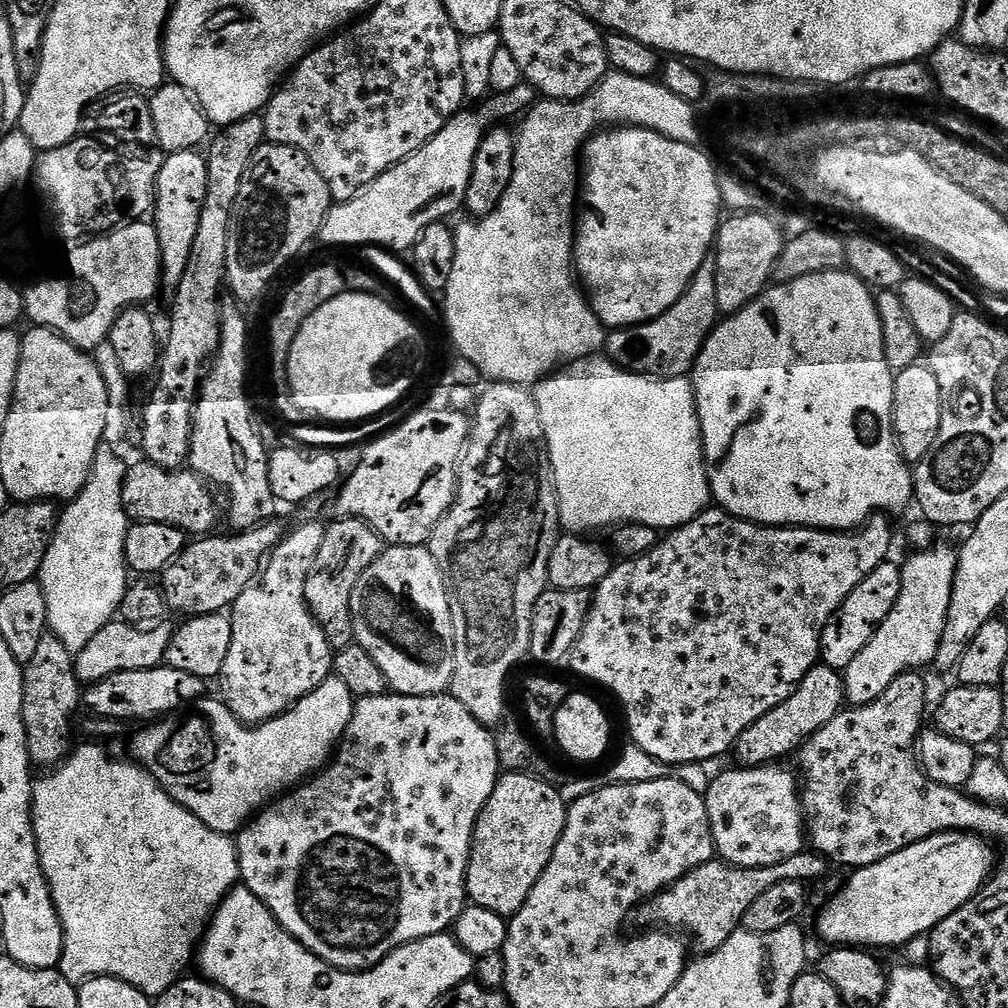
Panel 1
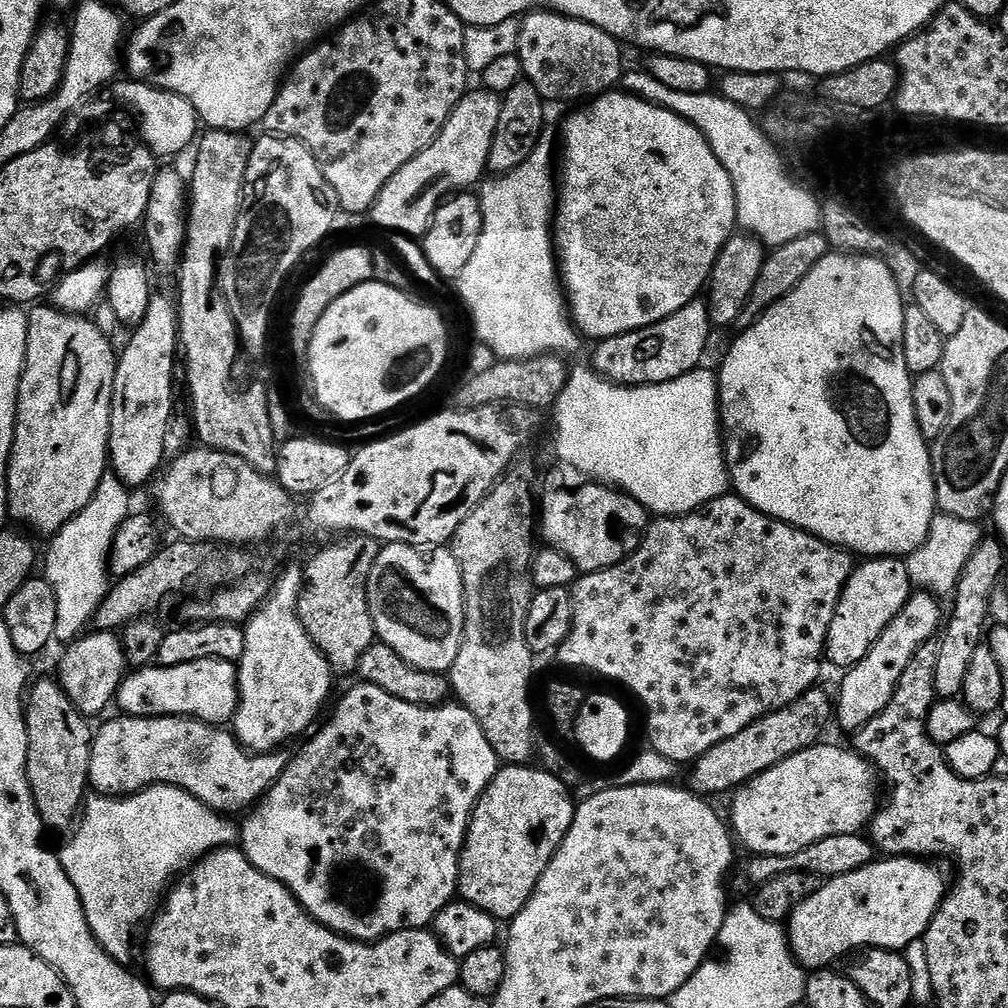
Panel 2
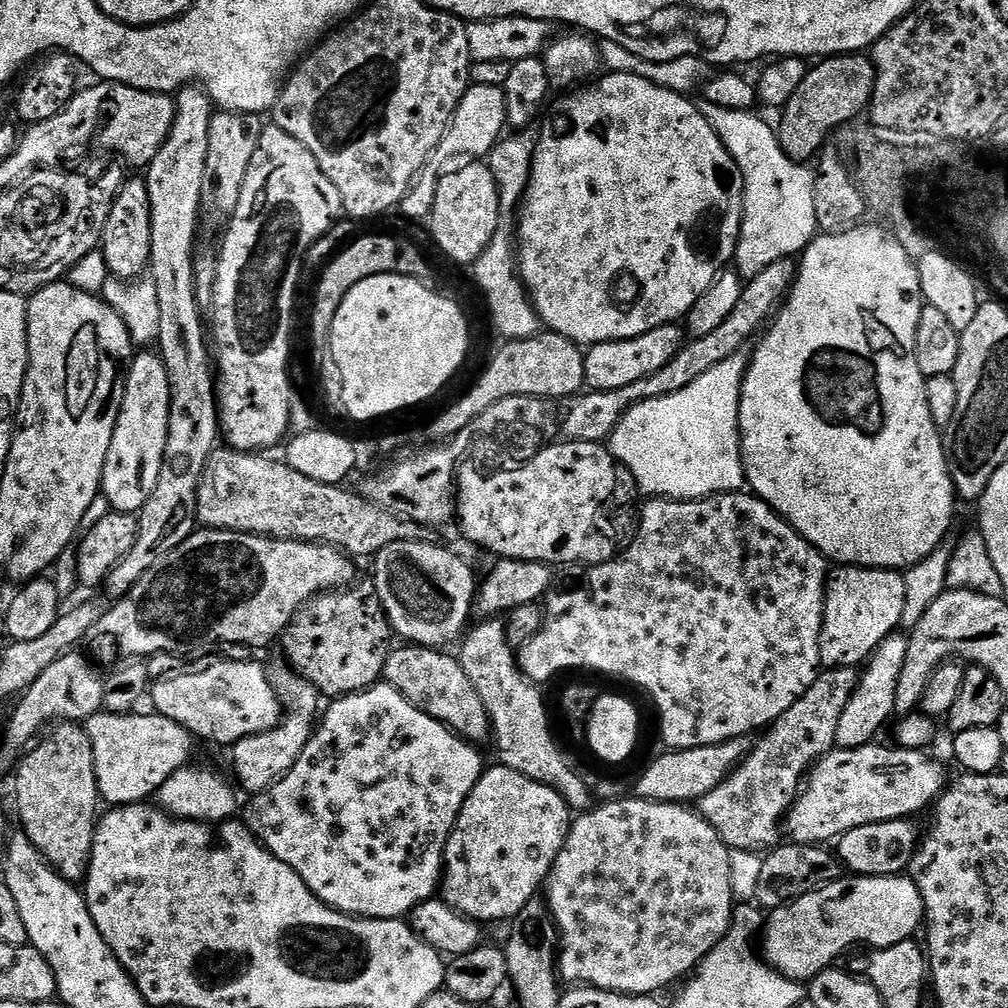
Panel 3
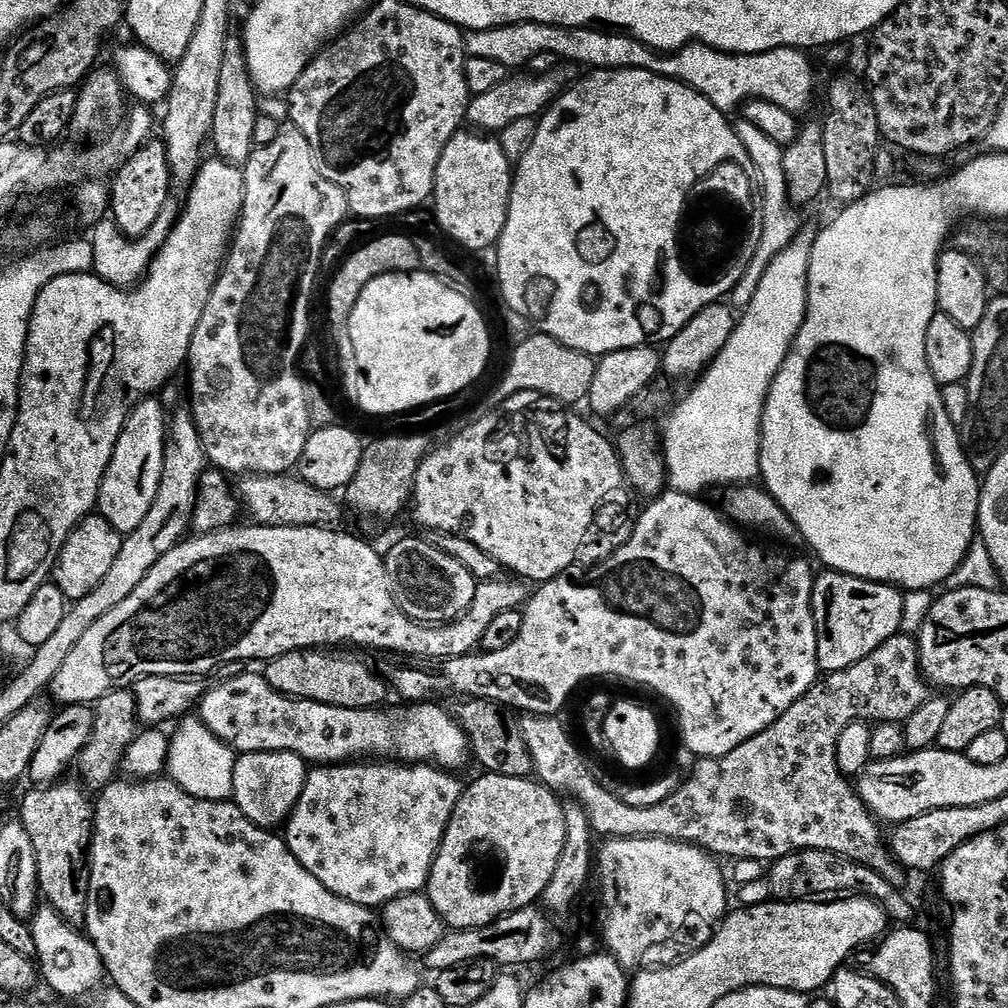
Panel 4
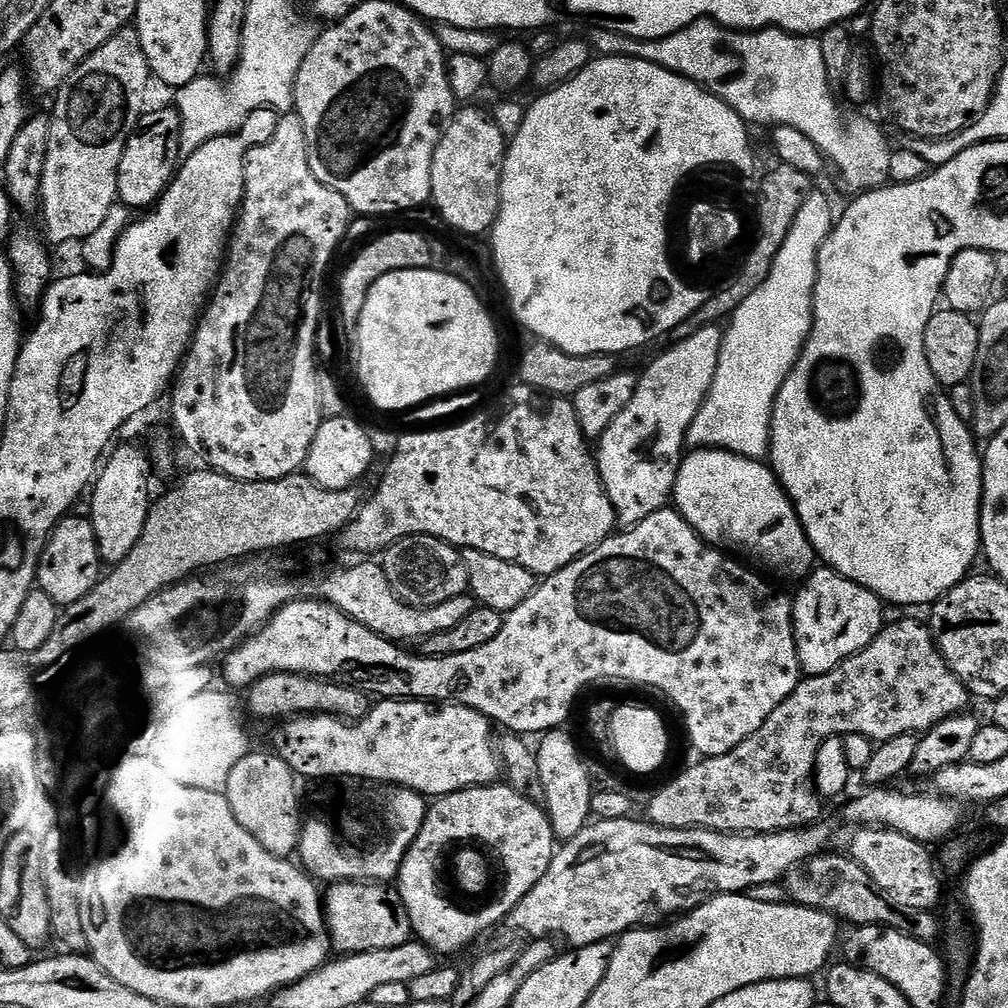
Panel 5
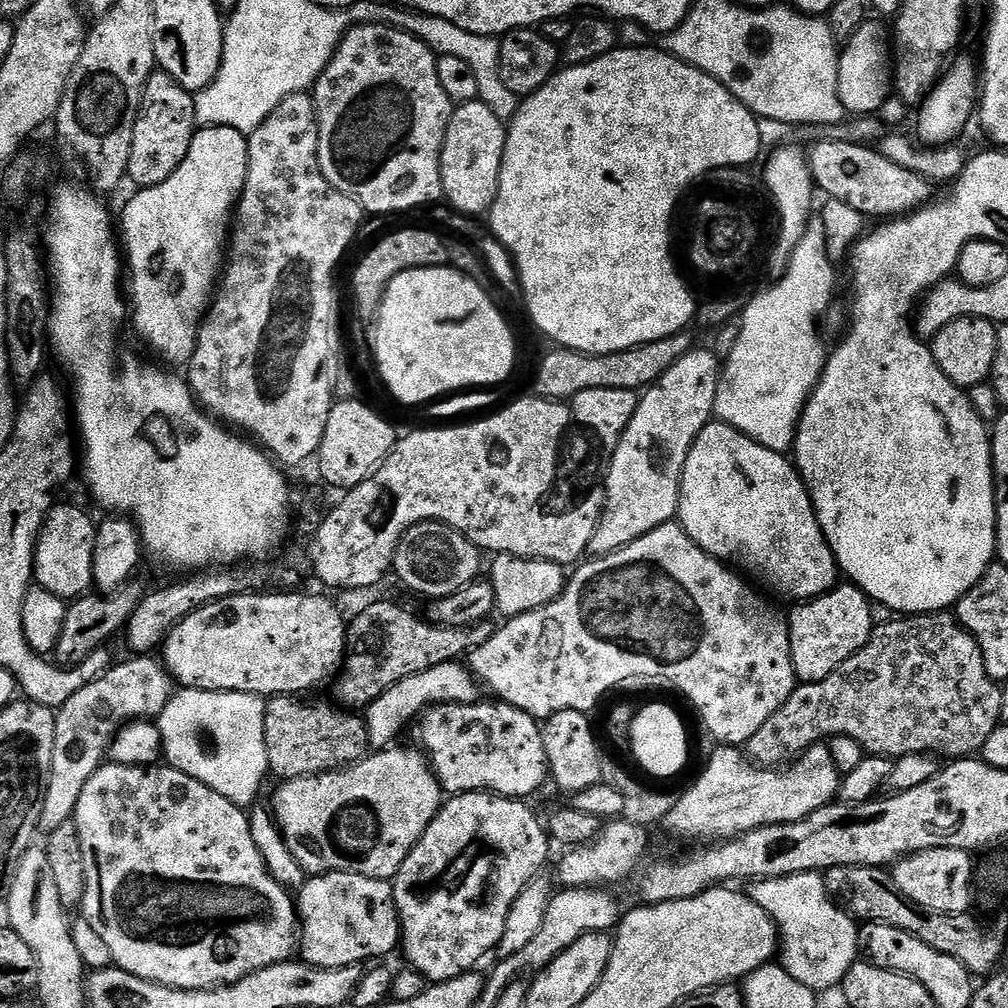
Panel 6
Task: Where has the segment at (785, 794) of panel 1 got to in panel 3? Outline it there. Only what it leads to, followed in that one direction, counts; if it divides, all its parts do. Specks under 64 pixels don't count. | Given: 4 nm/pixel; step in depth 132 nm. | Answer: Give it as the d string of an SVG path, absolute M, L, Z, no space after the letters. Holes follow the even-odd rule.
M873 742L862 746L861 748L836 748L828 753L813 766L812 771L808 773L806 779L803 781L802 787L796 797L796 801L792 804L791 810L786 817L786 836L791 843L794 844L818 844L823 845L824 840L829 842L835 841L842 832L849 832L854 830L854 826L866 826L874 822L886 822L887 820L903 820L905 818L915 817L915 812L920 812L924 807L935 805L938 797L945 791L946 783L944 784L944 768L936 760L931 760L928 757L927 751L921 750L915 752L909 748L901 748L899 746L892 746L892 749L883 748L880 742Z

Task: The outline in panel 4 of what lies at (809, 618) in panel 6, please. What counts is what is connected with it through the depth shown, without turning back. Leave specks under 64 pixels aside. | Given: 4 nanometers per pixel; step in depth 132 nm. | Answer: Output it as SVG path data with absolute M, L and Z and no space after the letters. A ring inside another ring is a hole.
M824 570L812 581L812 613L814 626L818 634L818 666L821 673L827 674L846 670L854 666L854 662L862 662L866 654L874 654L882 642L900 632L903 616L903 598L905 593L891 584L879 584L873 580L863 580L847 576L841 572Z

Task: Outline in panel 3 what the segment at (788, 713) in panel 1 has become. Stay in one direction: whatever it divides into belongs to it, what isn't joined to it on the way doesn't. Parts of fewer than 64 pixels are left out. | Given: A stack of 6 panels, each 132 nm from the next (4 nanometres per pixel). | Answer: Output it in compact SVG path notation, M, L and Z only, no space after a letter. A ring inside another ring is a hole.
M739 736L724 744L664 750L661 756L649 762L648 769L637 778L635 795L639 799L653 800L659 804L687 805L689 802L698 802L748 757L752 746L753 741L748 736Z

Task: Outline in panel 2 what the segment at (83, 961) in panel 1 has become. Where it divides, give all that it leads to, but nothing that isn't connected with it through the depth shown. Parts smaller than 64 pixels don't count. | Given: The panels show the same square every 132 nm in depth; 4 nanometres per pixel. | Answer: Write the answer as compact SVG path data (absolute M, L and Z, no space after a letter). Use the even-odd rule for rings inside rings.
M154 784L151 788L144 788L141 792L124 794L119 798L112 794L96 794L93 797L93 800L91 797L85 803L82 809L82 815L79 817L78 823L71 833L73 836L65 842L64 849L59 849L58 855L62 866L66 870L66 874L70 878L70 882L74 882L74 890L78 890L78 898L82 898L86 922L90 926L94 938L104 947L105 952L112 955L113 960L128 962L128 959L132 956L132 928L138 927L140 923L143 925L155 913L158 907L158 901L167 893L173 881L181 874L187 872L193 864L197 864L203 856L216 851L218 848L235 845L240 838L240 828L237 825L232 825L228 821L231 819L227 815L215 812L212 808L206 807L202 801L194 799L187 790L184 788L175 788L173 784Z

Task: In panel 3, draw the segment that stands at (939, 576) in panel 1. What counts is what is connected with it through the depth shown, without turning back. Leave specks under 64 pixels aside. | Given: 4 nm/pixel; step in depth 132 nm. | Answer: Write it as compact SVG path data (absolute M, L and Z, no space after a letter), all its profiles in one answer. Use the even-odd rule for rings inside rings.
M893 634L886 637L880 643L879 648L872 653L863 669L865 672L859 673L856 689L850 702L846 702L846 710L842 710L842 718L838 718L836 748L861 748L873 743L879 737L876 735L883 730L884 723L888 719L890 719L889 721L893 719L896 712L898 678L902 674L902 666L906 662L907 649L907 635Z

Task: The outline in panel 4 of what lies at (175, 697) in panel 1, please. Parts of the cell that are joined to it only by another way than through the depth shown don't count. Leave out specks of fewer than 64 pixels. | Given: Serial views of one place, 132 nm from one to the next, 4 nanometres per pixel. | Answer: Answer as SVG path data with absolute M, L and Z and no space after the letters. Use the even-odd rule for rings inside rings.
M246 670L241 676L235 676L234 678L230 678L229 680L220 680L219 682L216 682L216 685L214 685L213 688L211 685L211 687L209 687L207 691L205 691L204 695L201 696L198 701L198 718L200 719L200 721L202 721L202 723L206 725L206 727L208 727L210 731L212 731L215 734L215 736L217 736L219 740L224 741L224 743L227 744L229 748L235 750L237 753L243 754L246 752L293 752L294 754L298 754L305 762L307 762L309 765L312 766L319 766L321 764L339 764L341 762L351 761L353 758L364 758L367 757L364 756L367 754L367 752L373 752L373 754L376 755L373 757L376 758L395 758L397 761L400 762L427 762L430 764L437 765L445 770L460 770L456 768L462 767L463 764L467 762L467 760L470 760L470 749L468 746L468 739L464 734L464 727L460 725L457 719L453 718L453 715L451 718L451 716L448 713L443 712L443 710L440 709L438 705L436 705L436 702L412 702L409 703L407 706L400 706L404 708L388 708L388 707L389 706L381 706L379 708L343 708L342 706L326 706L322 702L314 702L313 700L293 700L292 697L284 696L278 690L274 690L270 686L270 682L266 682L266 678L259 671L252 672L252 670Z

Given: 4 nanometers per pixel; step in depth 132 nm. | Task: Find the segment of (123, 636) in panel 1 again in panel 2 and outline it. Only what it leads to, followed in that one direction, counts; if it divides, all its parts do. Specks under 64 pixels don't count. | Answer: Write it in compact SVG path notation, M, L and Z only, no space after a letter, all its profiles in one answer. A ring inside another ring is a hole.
M89 631L73 640L63 650L58 679L62 690L82 715L95 718L115 701L116 692L124 681L128 660L124 657L124 641L116 632Z

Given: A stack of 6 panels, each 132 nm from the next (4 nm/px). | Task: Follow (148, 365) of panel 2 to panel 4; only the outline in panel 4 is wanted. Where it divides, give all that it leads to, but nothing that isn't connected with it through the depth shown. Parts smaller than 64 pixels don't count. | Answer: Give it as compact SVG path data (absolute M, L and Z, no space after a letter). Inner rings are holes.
M156 398L141 399L124 424L100 487L98 512L106 518L106 522L110 522L110 526L114 526L114 530L122 534L138 530L150 506L154 506L158 482L162 478L165 443L166 416L164 420L163 406Z

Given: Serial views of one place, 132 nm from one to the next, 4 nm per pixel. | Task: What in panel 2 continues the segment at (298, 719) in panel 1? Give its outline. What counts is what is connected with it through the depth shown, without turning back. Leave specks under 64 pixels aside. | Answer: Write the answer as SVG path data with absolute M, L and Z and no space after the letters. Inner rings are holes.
M125 716L108 720L95 733L92 741L92 761L88 778L91 787L100 794L131 794L151 788L154 784L173 784L184 788L196 800L221 814L243 813L251 809L273 782L284 773L289 762L283 751L249 755L240 747L231 731L215 724L204 724L186 716Z

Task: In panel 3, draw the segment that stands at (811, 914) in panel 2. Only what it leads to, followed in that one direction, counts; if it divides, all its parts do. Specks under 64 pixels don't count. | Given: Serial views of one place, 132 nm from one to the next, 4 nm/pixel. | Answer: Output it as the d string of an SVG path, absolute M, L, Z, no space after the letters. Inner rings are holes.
M851 874L845 875L843 878L835 880L832 884L827 884L826 887L818 889L816 892L811 892L805 896L800 896L794 901L791 901L787 906L771 909L767 913L766 923L763 925L762 933L764 932L764 956L769 968L775 968L777 972L781 972L787 976L789 980L797 982L810 982L819 972L824 972L827 968L833 967L837 963L836 960L843 954L847 948L852 948L855 944L869 944L869 949L875 950L877 948L889 948L903 940L911 940L917 934L916 931L921 931L922 921L924 920L924 903L920 897L920 891L916 889L916 883L912 881L907 875L901 874L899 876L853 876Z

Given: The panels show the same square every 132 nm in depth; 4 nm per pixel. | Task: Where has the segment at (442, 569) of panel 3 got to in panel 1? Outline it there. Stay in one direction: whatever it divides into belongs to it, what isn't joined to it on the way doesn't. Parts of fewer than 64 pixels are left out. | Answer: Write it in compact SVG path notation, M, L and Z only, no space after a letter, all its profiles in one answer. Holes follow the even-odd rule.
M401 544L385 547L370 570L358 578L350 598L350 610L355 643L360 644L366 654L370 654L378 670L382 670L385 685L393 693L401 696L438 696L451 689L456 639L448 601L448 584L427 546Z

